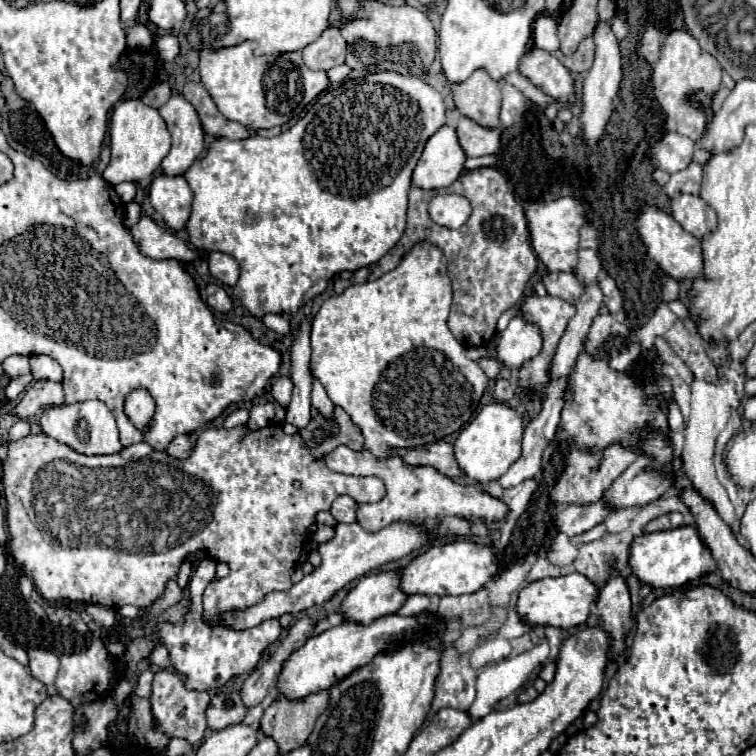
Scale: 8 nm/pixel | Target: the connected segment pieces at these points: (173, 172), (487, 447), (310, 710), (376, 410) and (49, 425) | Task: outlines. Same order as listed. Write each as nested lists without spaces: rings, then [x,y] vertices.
[[[174,94],[160,108],[160,116],[172,134],[172,148],[162,160],[160,170],[166,176],[180,176],[200,156],[204,148],[204,132],[196,110],[182,94]]]
[[[490,402],[486,404],[478,416],[464,426],[464,430],[454,440],[454,456],[460,464],[460,470],[464,476],[488,484],[492,480],[498,480],[520,456],[522,452],[522,418],[516,410],[508,408],[508,404],[502,402]]]
[[[316,692],[304,700],[276,700],[260,720],[260,732],[278,744],[278,754],[286,754],[306,744],[314,722],[328,706],[328,692]]]
[[[416,244],[402,260],[402,264],[394,270],[390,270],[388,274],[380,276],[378,280],[372,282],[364,282],[364,284],[352,284],[348,290],[344,290],[338,296],[330,296],[318,310],[318,314],[312,320],[312,332],[310,332],[310,342],[312,342],[312,360],[310,360],[310,370],[312,376],[316,376],[324,388],[328,398],[334,402],[334,406],[340,406],[348,412],[348,416],[360,426],[364,438],[366,438],[366,446],[370,452],[374,452],[380,458],[386,458],[390,454],[390,448],[418,448],[424,446],[428,442],[440,440],[456,430],[460,430],[466,422],[470,422],[470,418],[474,416],[474,408],[478,404],[478,400],[482,398],[486,386],[488,386],[488,378],[486,374],[480,370],[480,366],[466,358],[464,346],[452,336],[452,332],[446,326],[448,320],[448,312],[450,312],[450,304],[452,304],[452,286],[450,286],[450,278],[446,272],[446,256],[442,254],[440,248],[432,246],[432,244]]]
[[[88,400],[88,402],[78,402],[78,404],[62,404],[62,406],[52,406],[44,410],[40,418],[40,428],[44,434],[54,438],[60,444],[70,446],[72,450],[94,456],[94,454],[116,454],[124,446],[120,444],[118,438],[118,428],[114,422],[112,412],[100,402],[100,400]]]

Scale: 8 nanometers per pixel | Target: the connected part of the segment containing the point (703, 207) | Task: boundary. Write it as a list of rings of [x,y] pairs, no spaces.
[[[680,194],[672,198],[672,216],[680,222],[680,226],[696,238],[710,234],[716,230],[716,212],[694,194]]]

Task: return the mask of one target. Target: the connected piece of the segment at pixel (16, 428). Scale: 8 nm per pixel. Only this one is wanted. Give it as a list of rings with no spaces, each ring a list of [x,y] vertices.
[[[19,420],[9,430],[8,441],[17,441],[31,432],[31,426],[25,420]]]

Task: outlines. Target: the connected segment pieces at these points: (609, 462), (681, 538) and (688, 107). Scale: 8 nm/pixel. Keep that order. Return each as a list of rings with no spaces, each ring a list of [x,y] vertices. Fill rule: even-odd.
[[[612,444],[602,452],[580,452],[578,448],[570,448],[566,458],[564,458],[564,470],[554,482],[550,490],[550,500],[554,506],[562,504],[592,504],[602,498],[604,490],[638,458],[640,450],[630,450],[622,448],[620,444]]]
[[[692,524],[674,530],[636,536],[636,540],[632,540],[628,562],[632,574],[650,588],[678,588],[716,570],[716,560],[712,558],[708,546],[702,542]]]
[[[672,30],[666,34],[660,50],[660,60],[652,70],[652,84],[654,84],[654,96],[660,102],[662,110],[668,114],[670,120],[676,122],[676,132],[692,138],[694,142],[702,138],[706,130],[706,116],[700,106],[688,102],[688,94],[692,94],[694,90],[716,94],[720,90],[720,78],[722,68],[718,60],[708,52],[704,52],[698,46],[696,38],[692,38],[686,30]]]

